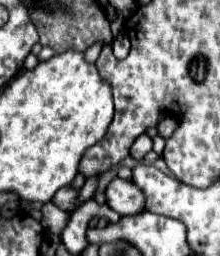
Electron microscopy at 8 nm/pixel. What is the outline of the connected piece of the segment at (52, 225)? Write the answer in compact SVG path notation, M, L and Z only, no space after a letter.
M53 203L43 205L41 213L43 213L41 225L43 225L43 229L47 229L49 233L61 233L61 231L63 231L63 227L67 225L67 219L69 219L67 211L61 211L61 209L59 209L59 207L55 207Z

